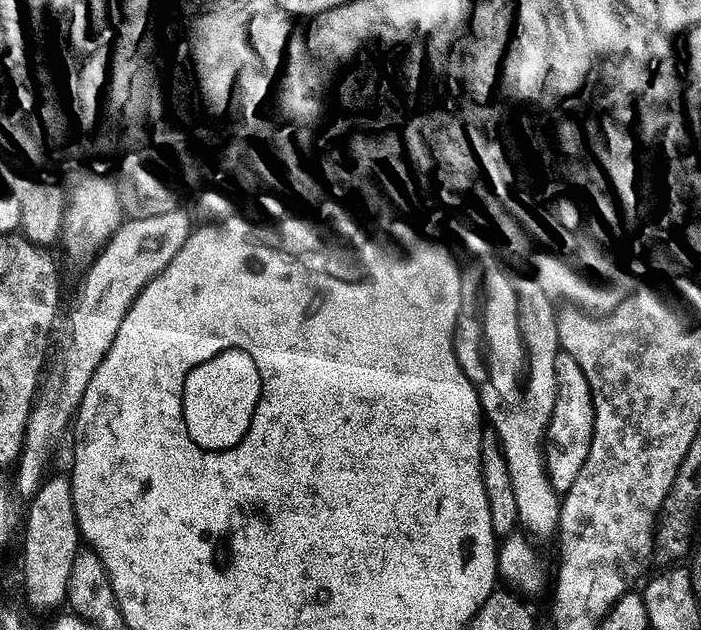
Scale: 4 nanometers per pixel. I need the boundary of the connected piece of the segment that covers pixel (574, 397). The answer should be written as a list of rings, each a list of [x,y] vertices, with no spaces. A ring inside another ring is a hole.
[[[561,355],[557,362],[557,406],[546,439],[548,477],[552,480],[554,490],[559,494],[567,494],[570,486],[578,482],[578,474],[582,474],[582,466],[586,466],[586,458],[590,458],[595,421],[594,398],[590,382],[586,382],[586,374],[582,374],[582,366],[578,366],[578,362],[574,362],[572,356]]]

